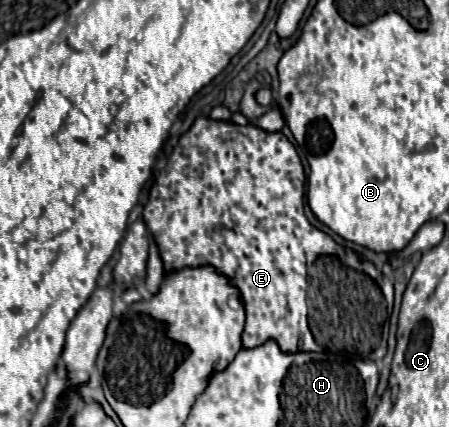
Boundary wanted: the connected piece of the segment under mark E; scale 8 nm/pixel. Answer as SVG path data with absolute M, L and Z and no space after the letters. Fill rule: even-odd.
M198 118L192 128L182 134L178 146L172 150L166 166L160 170L158 178L154 180L152 188L150 188L150 196L148 196L148 202L144 206L144 212L142 212L142 218L144 222L148 224L148 230L152 232L152 240L154 244L158 246L158 252L160 252L160 258L164 262L164 270L166 272L174 272L174 270L182 270L182 268L196 268L196 266L212 266L216 268L216 272L220 272L222 276L228 278L228 282L240 290L240 298L242 298L242 304L246 308L246 330L242 334L242 344L244 348L254 348L254 346L260 346L264 344L266 340L276 340L278 346L282 348L282 352L298 352L298 350L304 350L304 348L320 348L320 344L316 344L316 336L312 336L312 328L308 328L308 268L312 266L312 260L318 256L318 254L336 254L340 256L340 260L354 268L354 270L364 270L368 272L374 280L376 280L376 268L370 264L370 262L364 262L360 260L350 248L346 252L344 246L336 244L332 240L332 236L328 236L326 232L314 228L306 214L304 214L304 166L302 166L302 160L294 148L294 144L280 132L266 132L258 126L252 126L252 124L246 124L246 126L240 126L240 124L234 124L234 122L224 122L224 120L212 120L212 118ZM304 298L304 310L298 310L298 300Z

